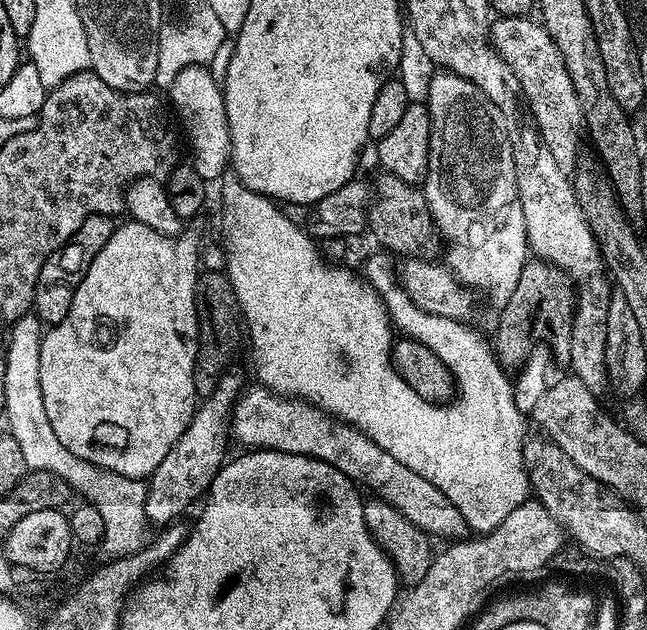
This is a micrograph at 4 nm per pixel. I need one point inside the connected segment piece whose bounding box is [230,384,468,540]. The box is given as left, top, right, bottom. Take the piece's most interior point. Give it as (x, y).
(261, 419)

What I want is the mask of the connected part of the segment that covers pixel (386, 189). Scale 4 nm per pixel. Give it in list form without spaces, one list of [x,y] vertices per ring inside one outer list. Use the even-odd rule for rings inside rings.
[[[386,171],[374,180],[374,199],[368,209],[368,228],[376,235],[381,249],[400,258],[432,260],[441,251],[442,241],[436,231],[432,215],[423,191],[417,185],[402,182],[400,178]]]

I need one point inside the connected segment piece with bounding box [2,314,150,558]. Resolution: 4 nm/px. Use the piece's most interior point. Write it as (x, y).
(120, 500)

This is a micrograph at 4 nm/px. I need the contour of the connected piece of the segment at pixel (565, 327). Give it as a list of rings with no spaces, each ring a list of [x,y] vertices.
[[[529,259],[518,278],[518,286],[514,286],[514,294],[510,294],[508,301],[499,309],[500,321],[496,324],[494,339],[497,359],[505,369],[519,369],[538,342],[543,342],[555,359],[557,356],[562,362],[567,361],[572,341],[573,311],[574,284],[569,273],[542,259]]]

